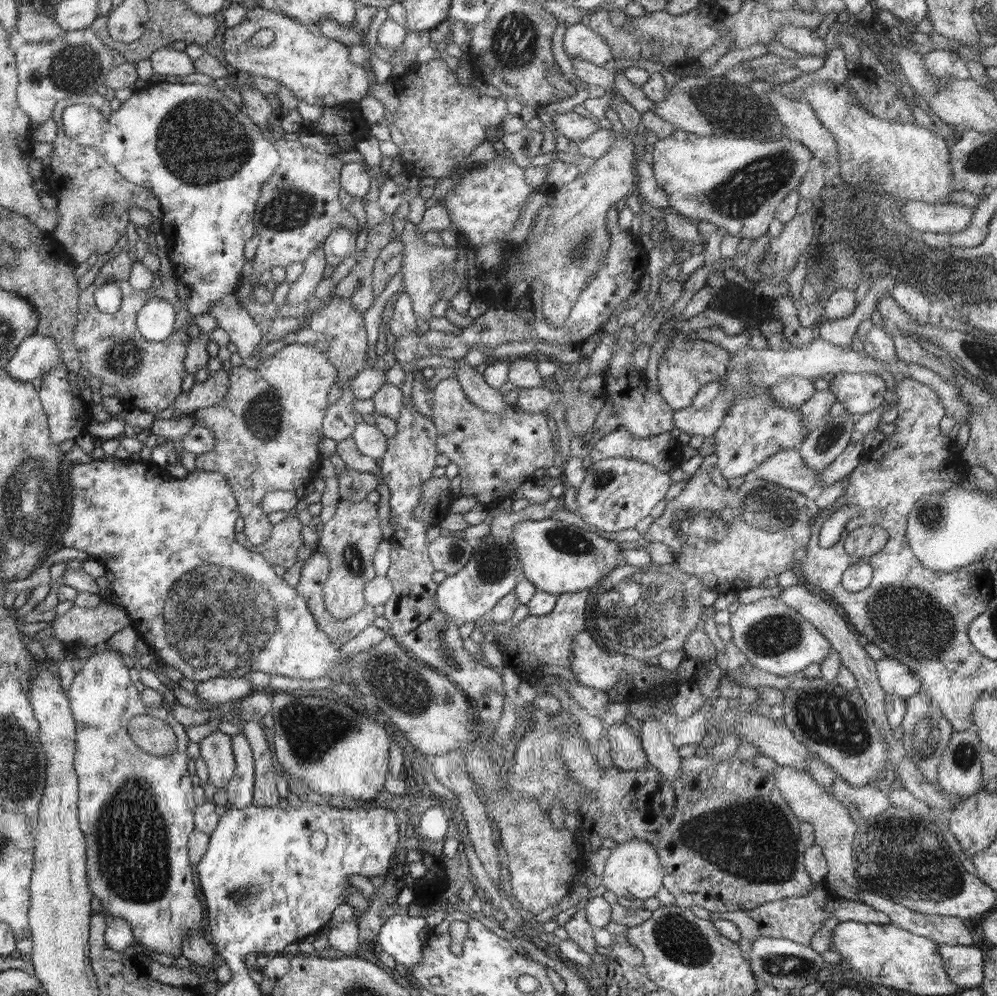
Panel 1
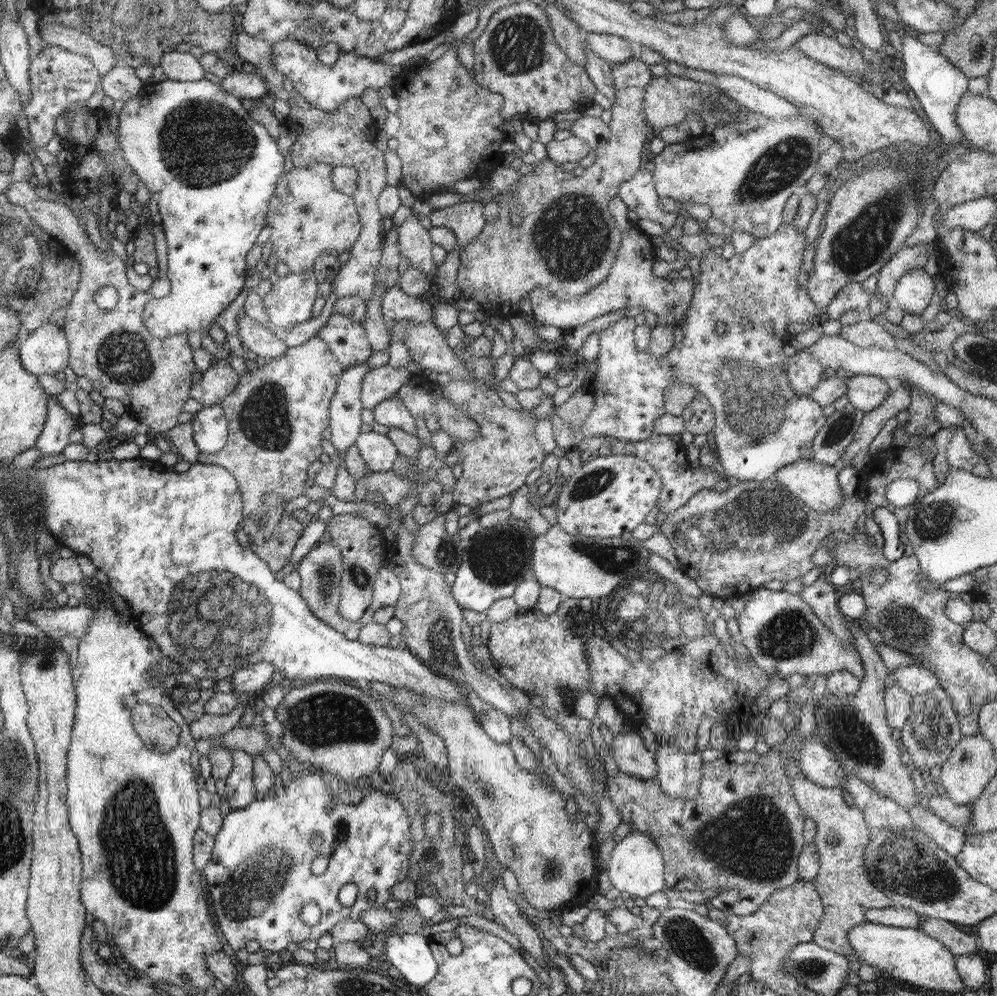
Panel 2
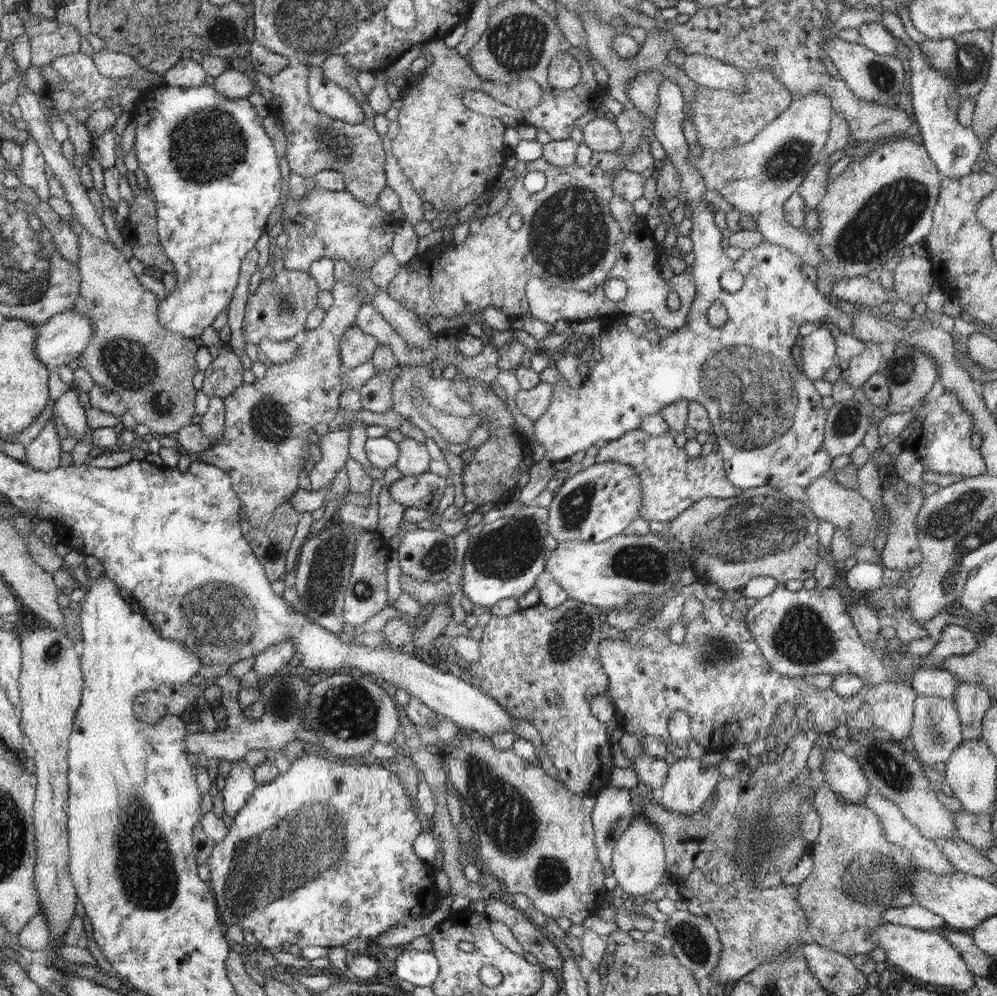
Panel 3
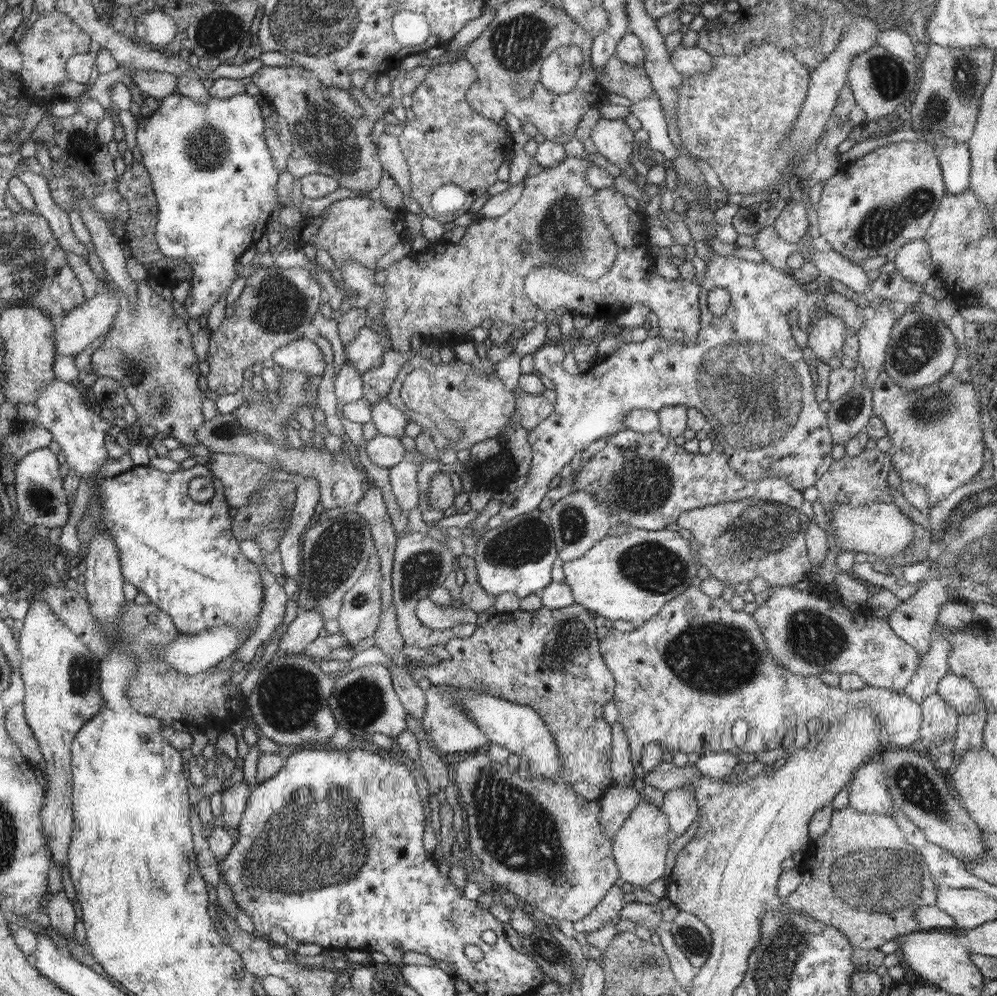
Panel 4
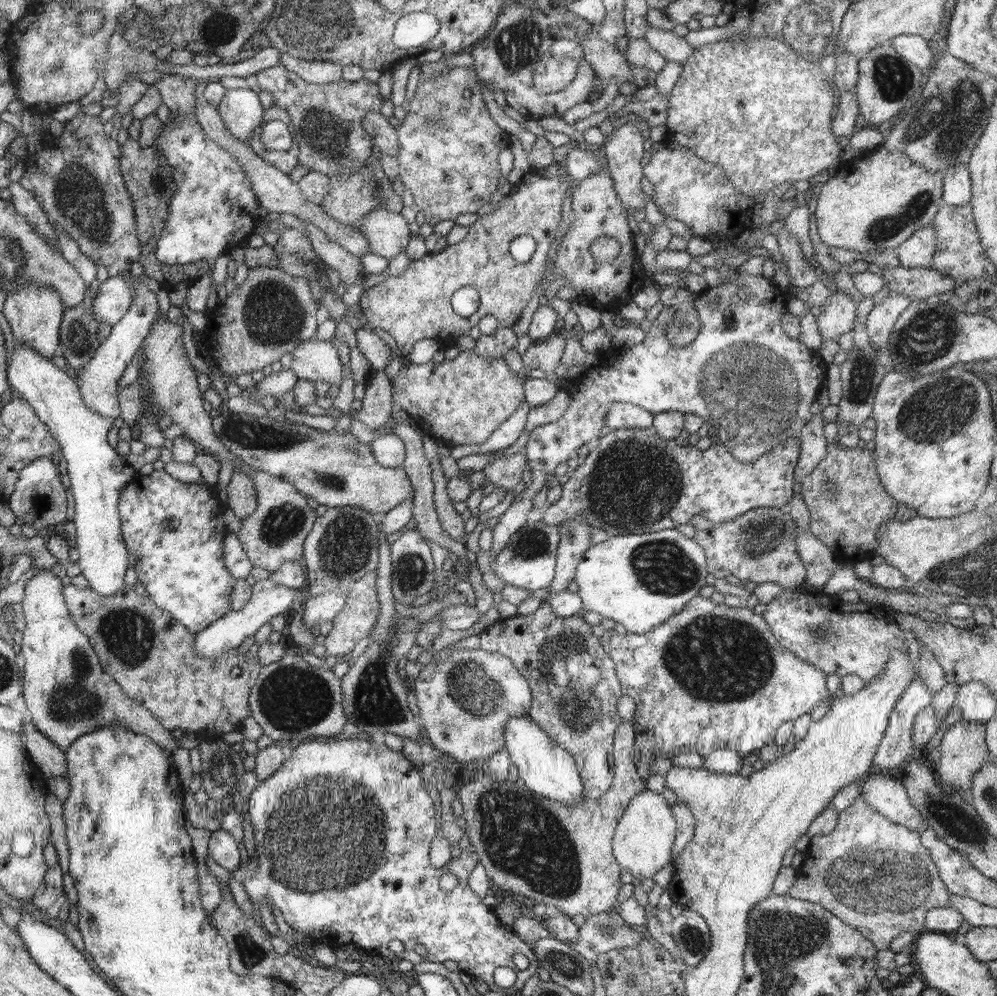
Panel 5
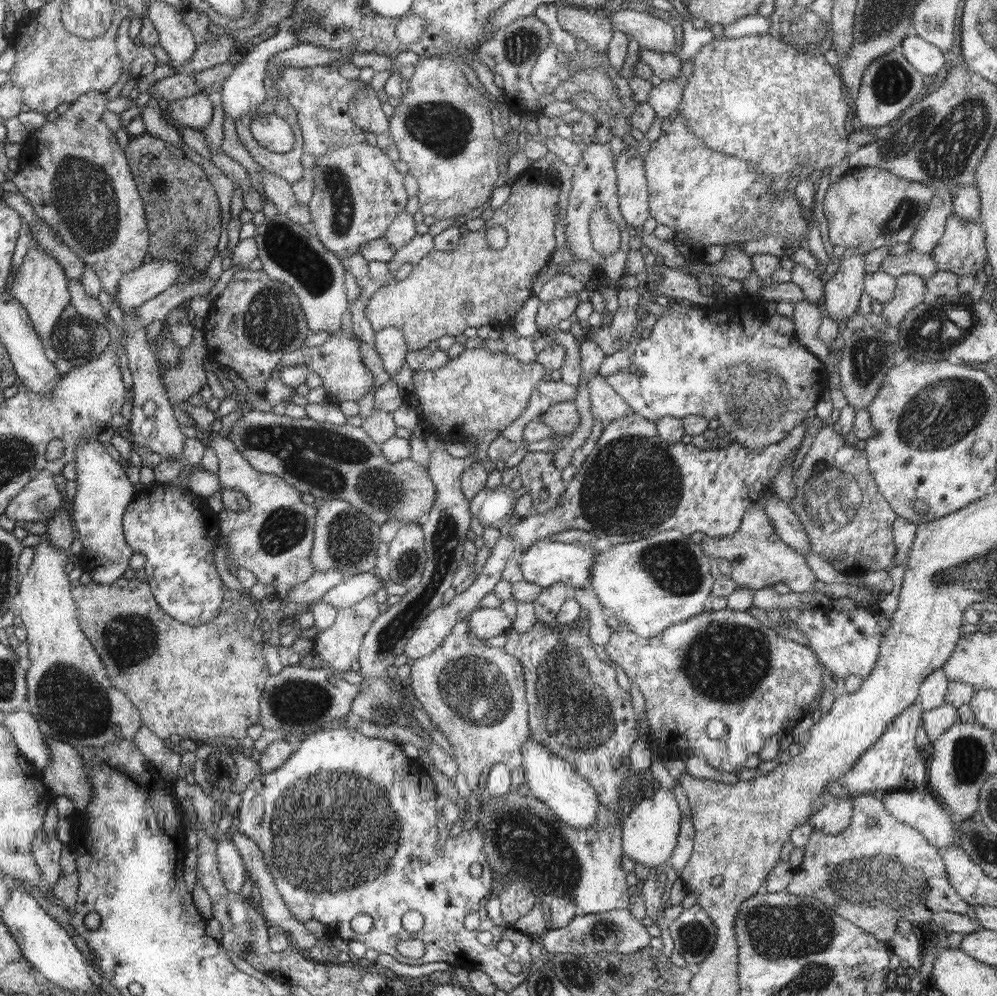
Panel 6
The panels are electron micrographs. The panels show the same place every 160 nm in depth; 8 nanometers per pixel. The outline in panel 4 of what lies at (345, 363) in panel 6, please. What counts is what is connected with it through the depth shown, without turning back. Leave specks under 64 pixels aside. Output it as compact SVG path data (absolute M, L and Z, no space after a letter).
M312 337L300 338L280 348L271 358L283 369L304 371L318 380L322 378L326 368L324 356Z

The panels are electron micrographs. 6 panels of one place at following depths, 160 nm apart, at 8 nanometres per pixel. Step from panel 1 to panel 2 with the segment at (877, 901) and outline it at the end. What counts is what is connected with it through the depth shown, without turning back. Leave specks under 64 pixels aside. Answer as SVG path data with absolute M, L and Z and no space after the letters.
M921 916L919 929L939 940L955 956L977 952L978 940L972 934L967 934L956 928L954 923L939 918Z

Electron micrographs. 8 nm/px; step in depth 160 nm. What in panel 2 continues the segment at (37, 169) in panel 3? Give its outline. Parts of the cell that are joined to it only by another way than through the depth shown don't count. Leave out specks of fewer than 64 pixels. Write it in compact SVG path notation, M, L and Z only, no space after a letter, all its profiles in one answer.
M46 46L30 61L28 70L29 103L24 105L24 114L28 119L28 132L30 132L34 145L40 148L47 146L48 142L56 136L55 124L64 110L72 105L86 105L94 90L101 86L101 76L94 68L94 63L87 56L64 50L59 46Z

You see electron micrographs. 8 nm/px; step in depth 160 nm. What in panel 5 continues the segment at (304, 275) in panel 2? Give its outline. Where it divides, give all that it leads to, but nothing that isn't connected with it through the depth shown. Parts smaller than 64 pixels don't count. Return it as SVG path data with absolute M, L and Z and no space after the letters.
M256 266L250 268L246 281L238 284L226 300L216 306L208 317L208 324L204 331L204 343L207 346L209 357L217 365L221 374L238 376L250 374L254 370L263 370L264 366L278 362L283 355L293 352L304 342L310 342L310 336L316 332L316 296L310 288L310 283L302 276L290 276L282 270L268 268L268 266Z

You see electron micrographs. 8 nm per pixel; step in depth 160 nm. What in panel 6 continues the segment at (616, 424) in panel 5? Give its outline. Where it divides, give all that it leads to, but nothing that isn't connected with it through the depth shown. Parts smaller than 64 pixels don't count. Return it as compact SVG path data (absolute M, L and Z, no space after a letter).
M600 373L591 376L588 383L592 414L600 420L603 429L612 421L626 417L633 410L630 405L607 382Z

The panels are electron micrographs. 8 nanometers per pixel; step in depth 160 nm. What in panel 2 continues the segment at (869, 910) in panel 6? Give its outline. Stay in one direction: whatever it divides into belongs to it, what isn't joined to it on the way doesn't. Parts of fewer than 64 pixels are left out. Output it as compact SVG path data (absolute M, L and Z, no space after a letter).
M801 774L792 778L790 787L804 817L812 819L817 827L813 843L818 849L820 862L818 874L812 884L824 905L824 916L814 931L812 941L842 956L854 954L847 932L856 925L866 923L865 912L868 909L894 904L865 874L863 850L872 838L873 831L866 825L864 814L857 807L846 804L841 788L823 788Z

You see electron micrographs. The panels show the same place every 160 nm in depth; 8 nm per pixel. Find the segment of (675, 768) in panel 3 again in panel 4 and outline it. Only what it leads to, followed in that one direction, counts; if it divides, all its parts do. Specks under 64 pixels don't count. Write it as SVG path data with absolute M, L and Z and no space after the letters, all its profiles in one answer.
M680 788L665 794L660 811L666 815L674 837L680 837L697 821L698 806L690 788Z

